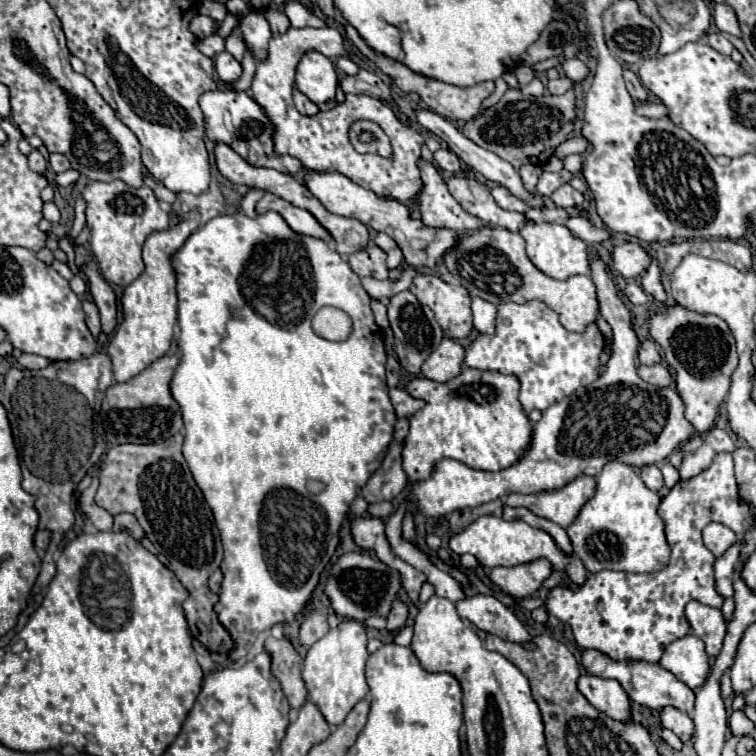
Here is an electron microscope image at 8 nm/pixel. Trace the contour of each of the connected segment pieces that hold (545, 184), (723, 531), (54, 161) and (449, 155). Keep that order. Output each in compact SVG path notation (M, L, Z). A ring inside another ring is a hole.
M562 169L560 173L544 173L538 181L538 187L536 187L536 193L538 195L544 195L544 197L550 197L560 185L568 183L572 179L572 173Z
M710 523L702 531L702 535L704 535L704 545L712 551L714 557L722 557L738 539L732 529L728 529L726 525L720 525L720 523Z
M52 153L48 161L50 161L50 167L52 167L54 173L62 173L62 171L68 171L70 169L70 161L62 153Z
M438 149L438 151L434 153L434 163L436 163L440 169L448 171L448 173L458 173L458 171L460 171L460 159L458 159L450 149Z

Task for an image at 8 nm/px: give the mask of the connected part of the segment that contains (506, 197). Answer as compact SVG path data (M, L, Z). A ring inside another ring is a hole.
M496 185L496 187L492 187L490 191L492 191L492 197L496 199L496 203L498 203L502 209L524 213L524 207L526 207L526 205L524 205L524 201L522 201L522 199L518 199L518 197L514 197L506 187Z

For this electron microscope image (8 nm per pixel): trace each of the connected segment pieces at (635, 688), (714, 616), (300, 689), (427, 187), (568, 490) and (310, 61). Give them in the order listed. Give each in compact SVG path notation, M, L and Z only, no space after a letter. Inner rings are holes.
M586 649L582 653L582 665L586 667L586 671L590 675L616 679L634 703L638 703L642 707L648 707L652 711L662 711L664 707L674 707L674 709L680 709L684 713L690 713L694 709L694 691L686 683L678 681L662 665L658 665L658 663L622 663L622 661L612 661L612 659L604 659L602 657L602 661L606 661L606 665L604 665L604 669L600 673L596 673L596 663L598 661L600 661L600 653L598 651Z
M690 601L686 605L686 617L692 625L694 635L698 635L710 657L716 657L722 651L722 641L726 635L726 619L720 609L702 605L698 601Z
M274 637L266 639L264 649L272 657L272 675L280 681L290 707L292 709L302 707L308 695L300 677L302 659L298 657L296 649L286 639L274 639Z
M420 159L418 169L420 169L422 181L424 181L424 189L418 195L418 203L420 203L422 221L426 225L450 227L454 231L478 231L485 226L490 226L478 217L462 211L462 207L448 193L440 173L436 171L436 167L430 161Z
M578 477L574 479L574 483L568 483L566 487L542 495L512 493L506 497L506 503L510 507L526 507L534 515L554 521L556 525L568 529L578 517L584 503L592 499L594 491L596 491L596 481L592 477Z
M308 51L298 63L296 87L318 105L332 99L338 87L338 73L334 63L318 51Z

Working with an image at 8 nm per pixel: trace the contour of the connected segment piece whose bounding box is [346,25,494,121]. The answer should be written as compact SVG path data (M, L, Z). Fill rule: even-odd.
M352 25L346 27L346 37L358 47L358 51L360 51L364 57L368 57L382 73L386 73L404 93L416 93L432 111L436 111L438 115L442 115L442 117L446 117L446 119L450 119L450 121L470 121L470 119L474 119L474 117L480 113L480 103L482 103L482 99L494 93L494 83L492 83L492 81L490 81L490 83L480 83L480 85L474 85L474 87L468 87L468 89L460 89L460 87L454 87L454 85L440 83L440 81L436 81L436 79L428 79L428 77L424 77L424 75L418 75L418 73L410 71L406 65L402 65L402 63L398 63L398 61L394 61L394 59L388 59L386 55L380 55L380 53L372 51L372 49L364 43L364 39L358 35L358 31L356 31Z

